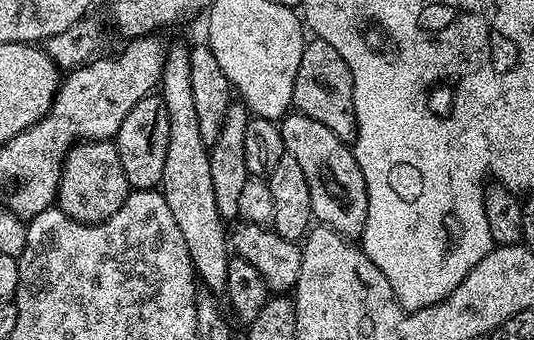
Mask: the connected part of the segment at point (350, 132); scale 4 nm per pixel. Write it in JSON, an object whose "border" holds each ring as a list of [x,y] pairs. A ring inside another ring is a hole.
{"border":[[[311,40],[304,45],[301,68],[297,68],[297,84],[293,84],[293,106],[298,113],[325,124],[342,142],[354,143],[357,116],[353,108],[353,76],[351,69],[337,56],[333,44]]]}

